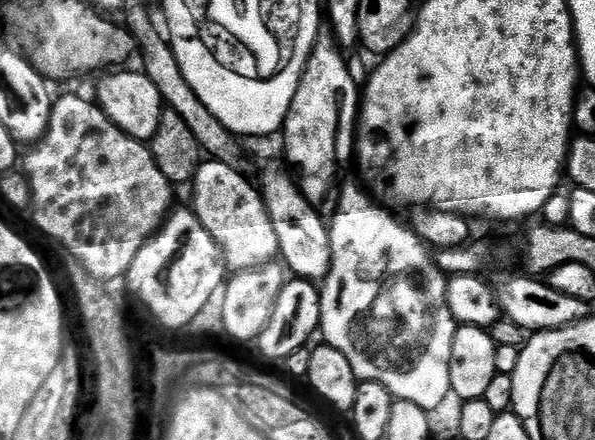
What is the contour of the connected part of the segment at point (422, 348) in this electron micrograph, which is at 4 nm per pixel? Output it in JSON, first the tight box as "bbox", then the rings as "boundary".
{"bbox":[320,182,459,412],"boundary":[[[347,182],[340,185],[337,196],[337,205],[334,211],[333,222],[329,224],[331,262],[327,277],[322,281],[320,296],[321,300],[321,320],[320,333],[324,343],[333,346],[348,359],[356,379],[365,382],[379,382],[398,400],[413,402],[421,409],[434,412],[448,397],[450,397],[451,383],[449,382],[449,357],[452,354],[453,338],[459,327],[452,316],[452,311],[448,306],[446,275],[435,263],[434,257],[427,255],[428,247],[420,238],[418,233],[413,234],[397,221],[388,209],[378,206],[374,199],[356,182]]]}

